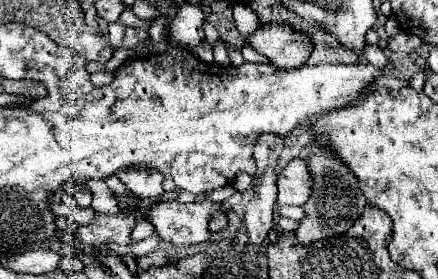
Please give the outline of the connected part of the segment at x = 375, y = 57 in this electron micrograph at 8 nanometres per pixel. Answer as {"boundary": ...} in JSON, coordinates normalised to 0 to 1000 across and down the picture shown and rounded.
{"boundary":[[[836,158],[836,165],[826,172],[826,201],[831,201],[831,215],[840,215],[845,229],[854,229],[854,237],[863,237],[863,244],[872,244],[872,251],[890,237],[881,194],[877,194],[863,165],[854,165],[854,158]]]}

